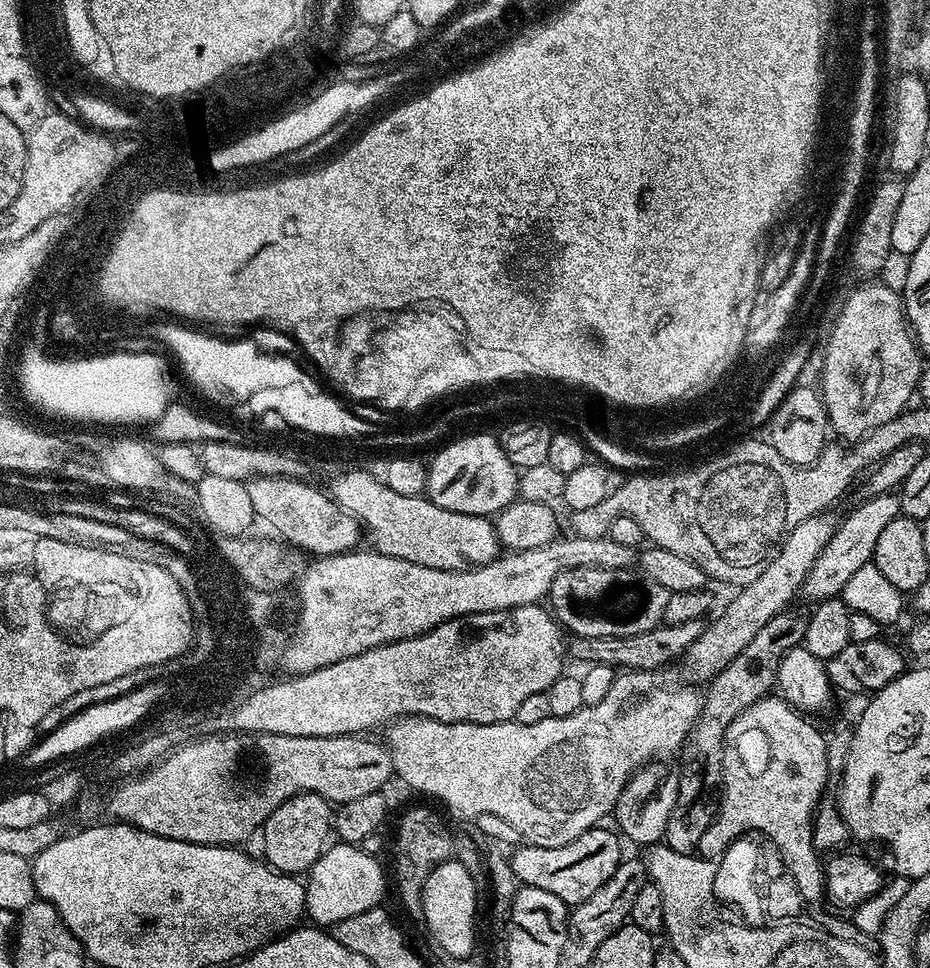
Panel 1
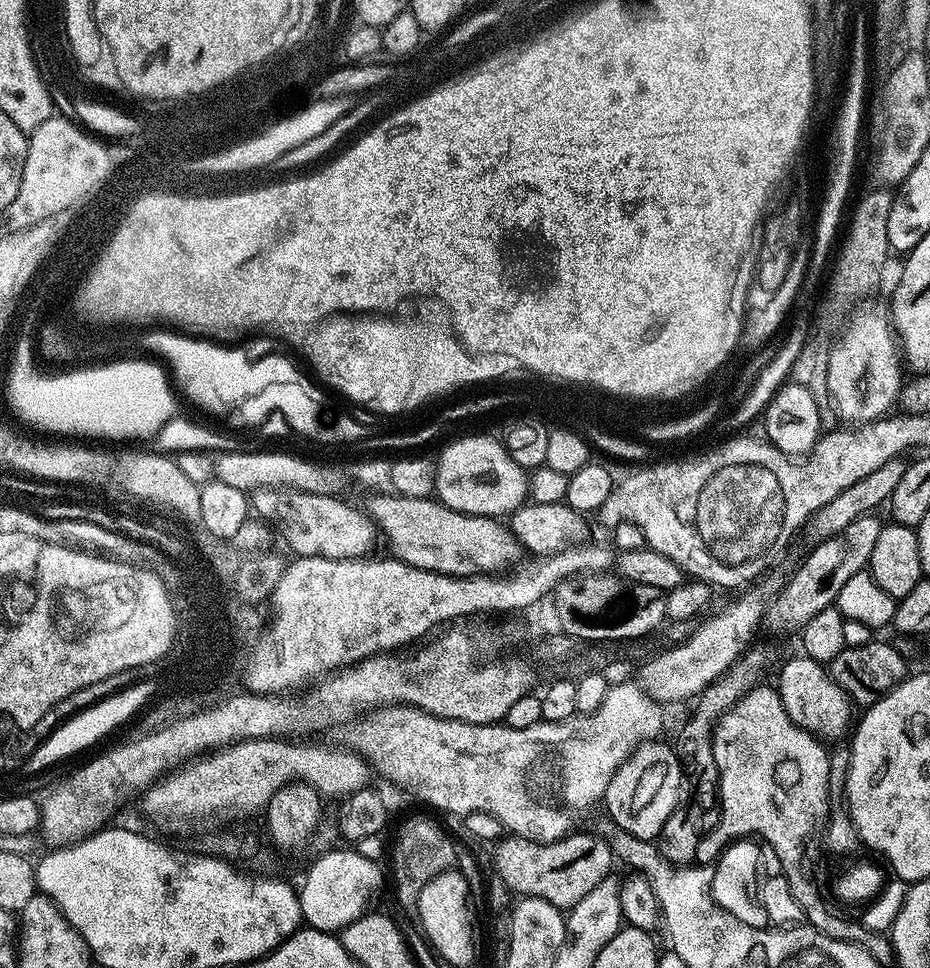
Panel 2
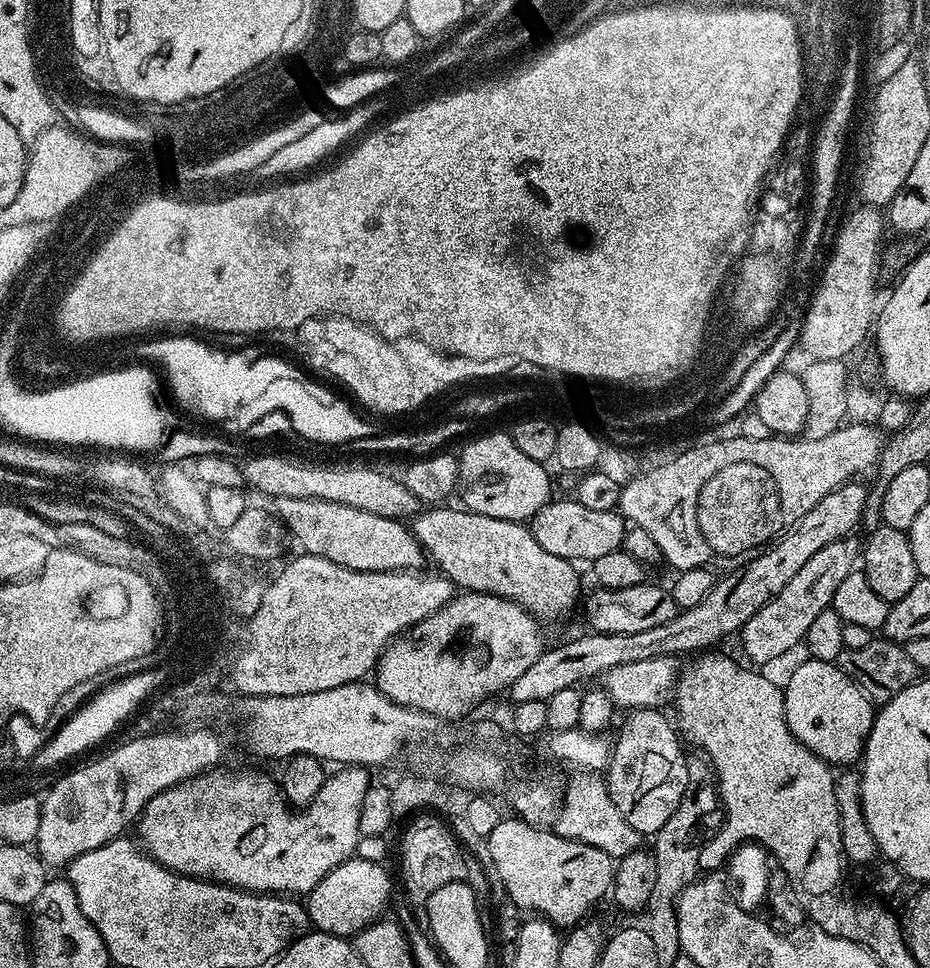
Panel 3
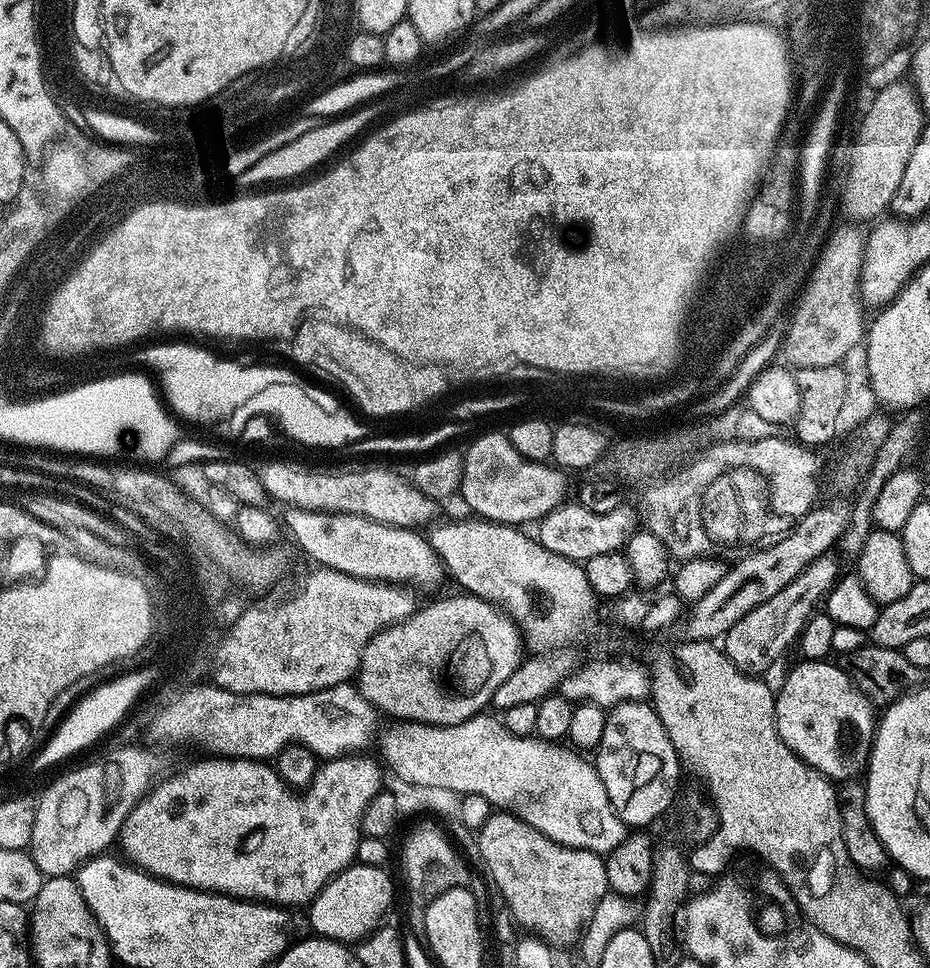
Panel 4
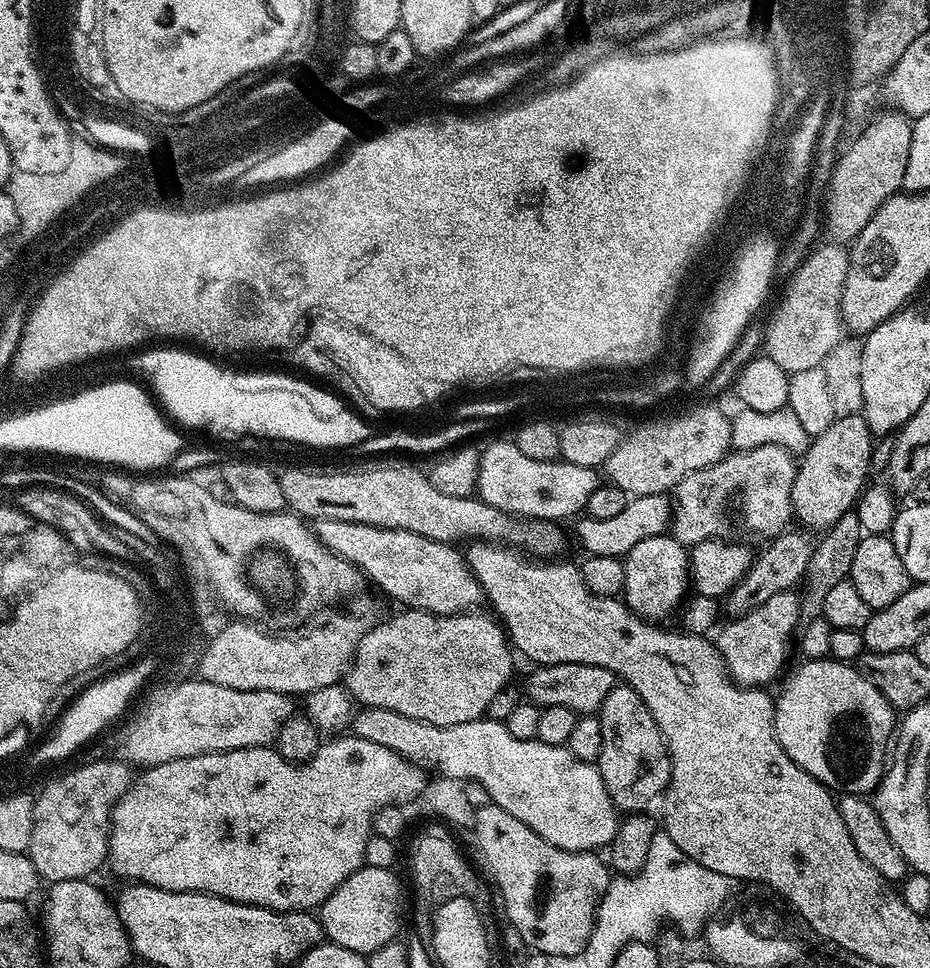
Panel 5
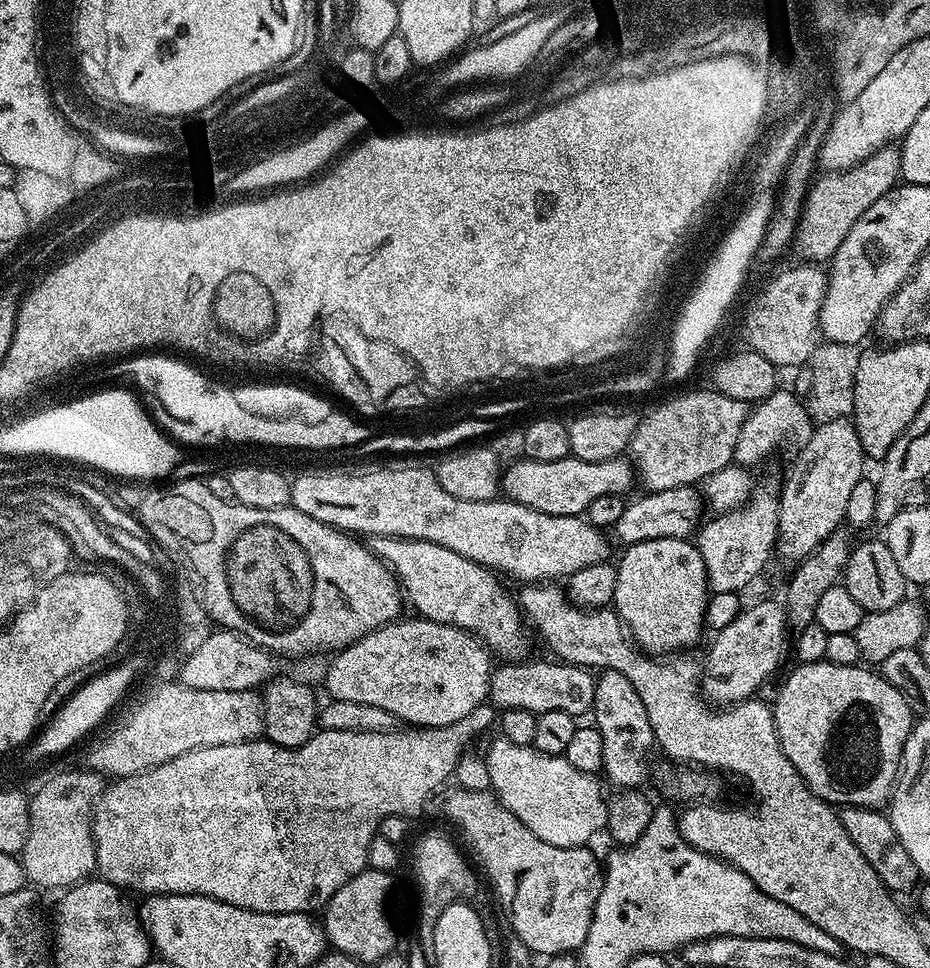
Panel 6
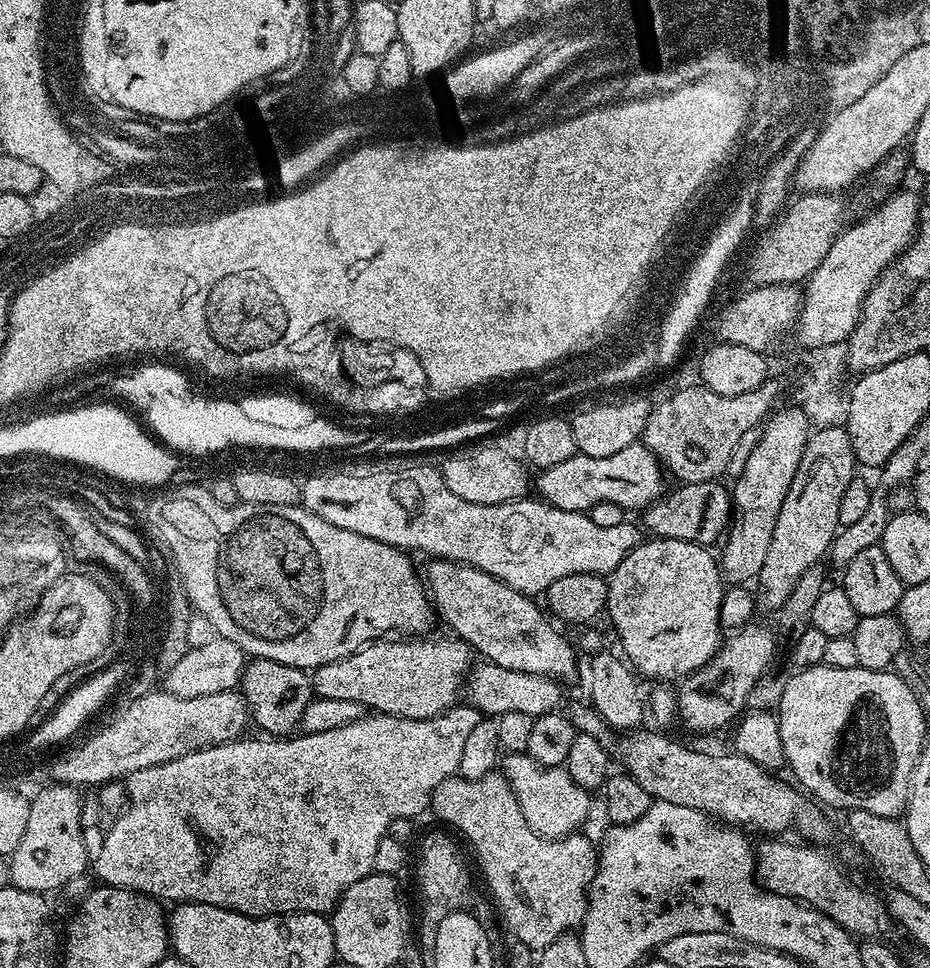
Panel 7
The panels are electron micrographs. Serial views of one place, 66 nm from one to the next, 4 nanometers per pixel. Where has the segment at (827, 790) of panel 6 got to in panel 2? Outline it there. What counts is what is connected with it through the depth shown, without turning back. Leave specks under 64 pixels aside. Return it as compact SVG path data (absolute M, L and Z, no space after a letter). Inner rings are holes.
M803 654L797 656L797 660L790 661L780 672L778 691L782 698L782 706L786 706L786 714L790 714L796 725L811 732L821 741L840 740L844 735L847 737L854 724L853 701L832 679L825 665L816 660L809 660Z

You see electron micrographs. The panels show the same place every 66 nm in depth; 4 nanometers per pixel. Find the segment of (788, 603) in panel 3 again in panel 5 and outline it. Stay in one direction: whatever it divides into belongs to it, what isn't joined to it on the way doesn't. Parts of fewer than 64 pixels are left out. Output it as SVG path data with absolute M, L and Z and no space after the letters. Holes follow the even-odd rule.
M792 590L774 594L774 598L762 602L762 606L727 622L729 624L724 629L723 627L719 629L721 632L718 647L729 676L746 688L767 686L781 675L780 667L784 664L784 651L788 648L787 640L791 638L792 631L794 636L800 624L800 596Z

